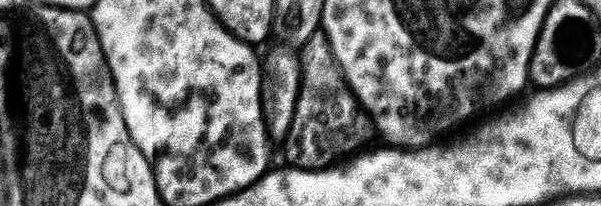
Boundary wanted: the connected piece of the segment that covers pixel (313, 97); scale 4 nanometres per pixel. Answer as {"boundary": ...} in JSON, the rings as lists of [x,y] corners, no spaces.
{"boundary":[[[318,33],[310,40],[300,52],[299,60],[301,92],[297,98],[297,116],[283,144],[283,150],[289,158],[290,168],[327,171],[364,152],[373,135],[375,139],[375,127],[369,116],[359,109],[357,96],[349,90],[349,83],[324,34]]]}

